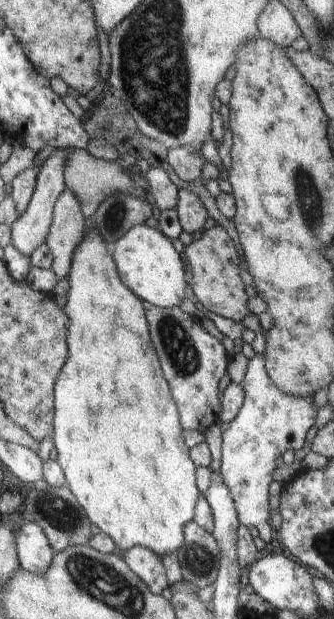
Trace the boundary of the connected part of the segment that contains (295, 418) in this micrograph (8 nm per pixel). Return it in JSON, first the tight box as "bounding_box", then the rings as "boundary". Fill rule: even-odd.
{"bounding_box":[221,355,317,545],"boundary":[[[263,355],[249,360],[244,380],[244,402],[229,429],[222,433],[221,477],[229,488],[236,505],[240,525],[255,527],[267,545],[273,539],[269,518],[269,484],[278,461],[289,450],[305,445],[305,437],[313,427],[317,411],[312,397],[296,398],[283,393],[266,374]]]}

